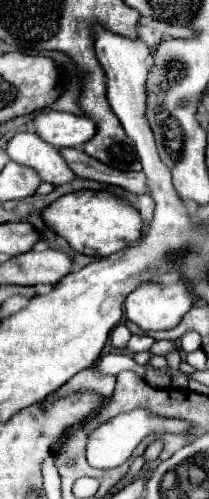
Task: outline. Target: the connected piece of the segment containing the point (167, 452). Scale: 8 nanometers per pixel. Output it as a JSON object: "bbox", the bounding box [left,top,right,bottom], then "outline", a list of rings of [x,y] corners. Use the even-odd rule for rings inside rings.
{"bbox":[160,434,188,460],"outline":[[[164,434],[164,436],[160,436],[162,440],[164,440],[164,450],[162,450],[162,454],[160,454],[160,458],[162,460],[168,460],[180,446],[184,446],[186,442],[188,442],[188,438],[184,436],[184,434],[180,434],[180,436],[172,436],[172,434]]]}

